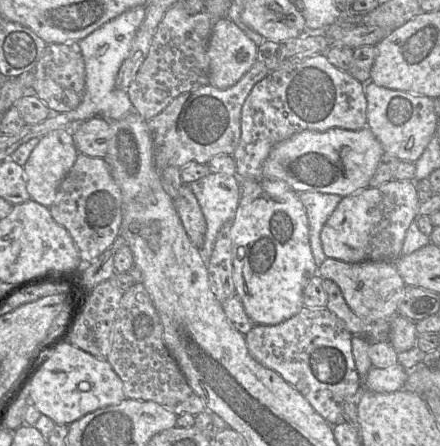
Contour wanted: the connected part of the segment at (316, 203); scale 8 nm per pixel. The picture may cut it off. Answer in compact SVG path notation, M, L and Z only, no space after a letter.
M312 191L299 193L298 196L308 219L310 247L318 269L326 259L321 243L321 230L342 197Z

